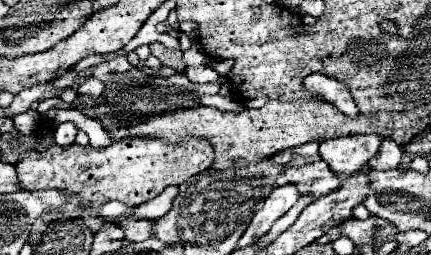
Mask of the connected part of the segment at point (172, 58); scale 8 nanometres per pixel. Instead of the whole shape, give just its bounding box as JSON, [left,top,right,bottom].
[151,44,185,70]

